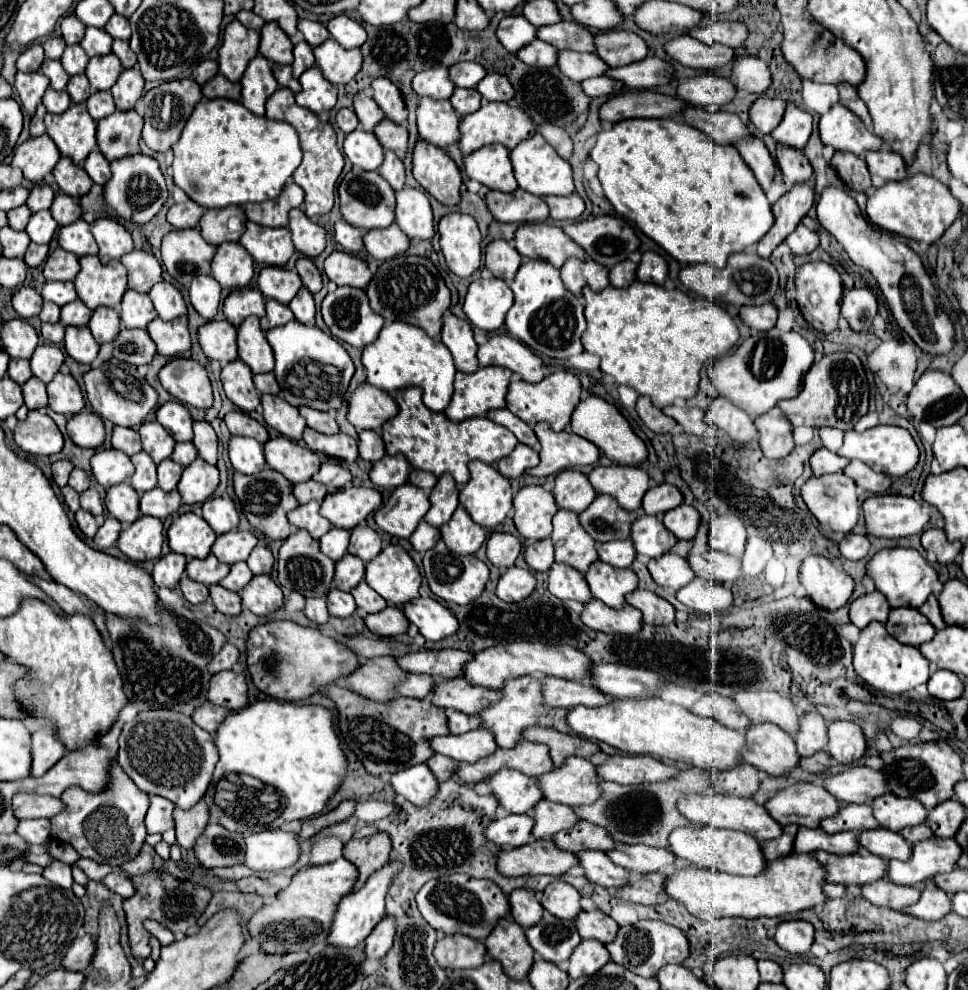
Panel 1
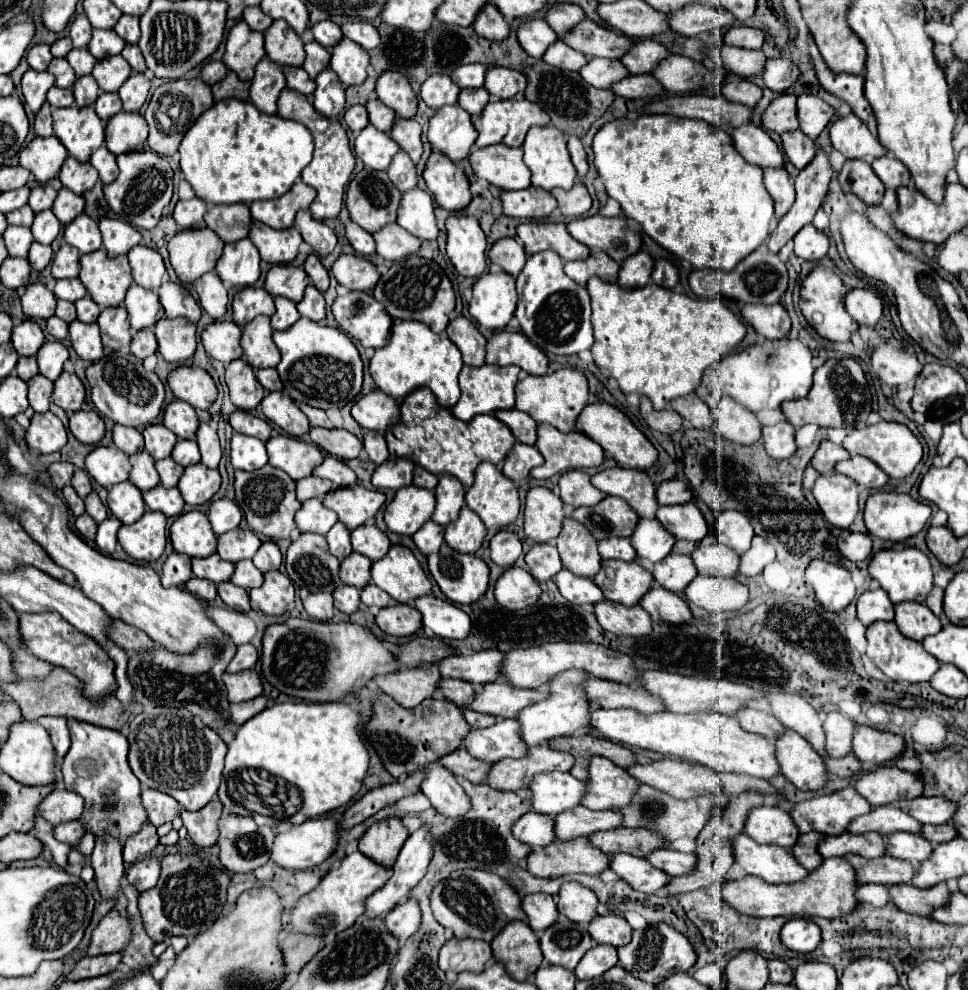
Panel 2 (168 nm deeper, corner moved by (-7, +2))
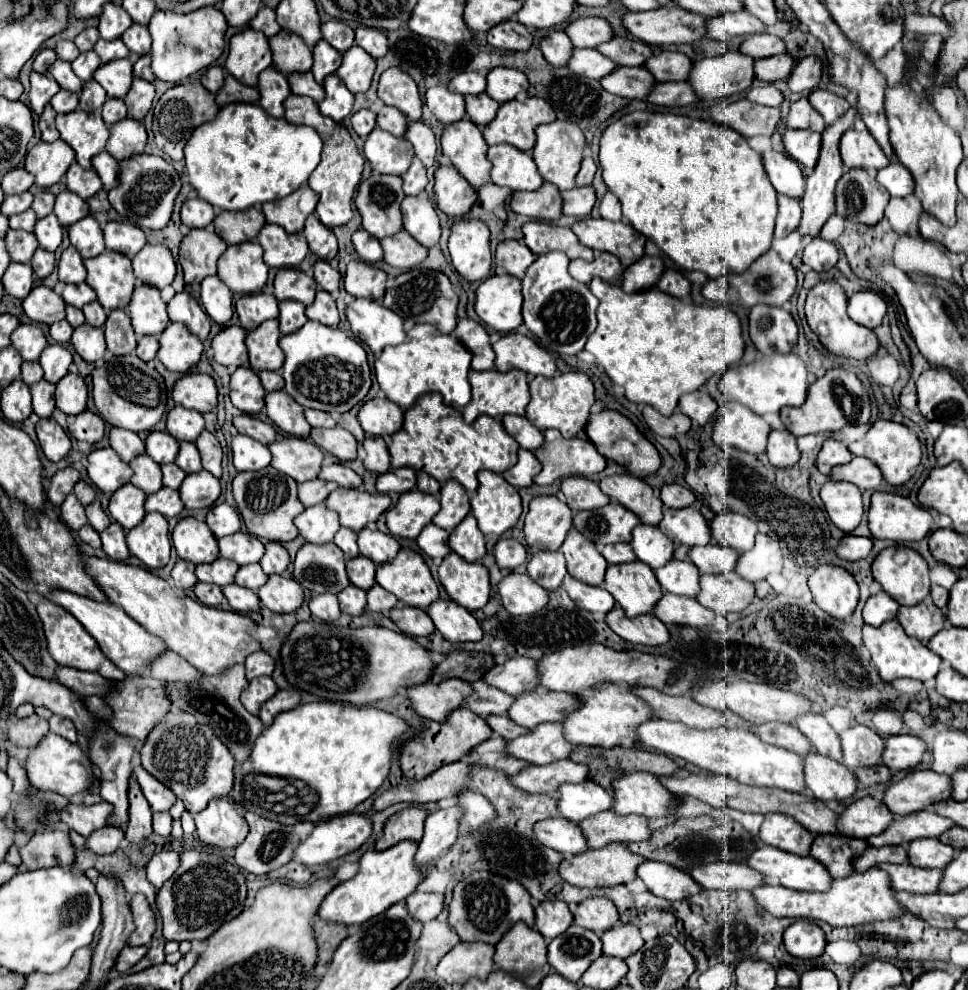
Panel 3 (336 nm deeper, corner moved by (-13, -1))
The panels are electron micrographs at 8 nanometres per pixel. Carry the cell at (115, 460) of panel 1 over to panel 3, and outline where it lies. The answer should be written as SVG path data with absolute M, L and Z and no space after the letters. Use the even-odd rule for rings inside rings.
M94 449L88 455L88 477L104 495L110 497L130 481L132 469L116 455L114 449Z

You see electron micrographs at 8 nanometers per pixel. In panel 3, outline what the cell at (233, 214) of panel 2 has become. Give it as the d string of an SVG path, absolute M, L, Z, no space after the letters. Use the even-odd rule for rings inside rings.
M250 207L244 211L222 211L214 219L214 231L228 245L238 245L256 239L258 231L264 227L266 219L262 211Z

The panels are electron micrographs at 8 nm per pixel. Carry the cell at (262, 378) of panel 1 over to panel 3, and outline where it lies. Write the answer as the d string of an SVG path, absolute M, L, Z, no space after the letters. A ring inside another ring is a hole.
M260 371L258 377L260 377L262 387L266 391L278 391L278 389L284 387L284 379L282 379L282 375L278 371Z

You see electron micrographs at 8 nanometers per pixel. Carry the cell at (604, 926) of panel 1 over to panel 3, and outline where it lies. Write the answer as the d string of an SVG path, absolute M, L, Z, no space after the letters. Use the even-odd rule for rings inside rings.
M616 925L608 929L602 935L602 943L604 943L604 955L618 957L618 959L630 957L644 945L640 931L634 925Z

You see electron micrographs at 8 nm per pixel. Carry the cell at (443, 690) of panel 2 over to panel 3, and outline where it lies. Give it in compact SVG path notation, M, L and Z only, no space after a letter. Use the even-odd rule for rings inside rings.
M482 679L472 683L472 687L476 693L466 701L466 705L478 715L486 715L486 717L488 715L506 715L514 703L512 695L508 695L488 683L482 683Z

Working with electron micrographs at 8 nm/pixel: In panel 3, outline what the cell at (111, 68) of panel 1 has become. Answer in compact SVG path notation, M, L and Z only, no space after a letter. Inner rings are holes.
M116 59L104 63L96 69L94 79L106 89L108 97L124 97L132 85L132 61L130 59Z

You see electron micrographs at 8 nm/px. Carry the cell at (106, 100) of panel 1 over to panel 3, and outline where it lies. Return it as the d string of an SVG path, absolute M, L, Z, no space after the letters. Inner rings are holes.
M106 99L106 103L102 105L102 119L106 121L106 125L112 125L124 117L126 117L124 101L122 99Z

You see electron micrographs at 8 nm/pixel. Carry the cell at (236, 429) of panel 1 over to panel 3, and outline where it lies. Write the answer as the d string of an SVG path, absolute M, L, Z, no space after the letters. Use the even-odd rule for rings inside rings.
M238 415L238 417L234 417L234 427L238 429L238 433L248 435L248 437L264 443L264 445L268 445L268 443L272 443L276 439L274 427L270 423L264 423L260 419L252 417L252 415Z

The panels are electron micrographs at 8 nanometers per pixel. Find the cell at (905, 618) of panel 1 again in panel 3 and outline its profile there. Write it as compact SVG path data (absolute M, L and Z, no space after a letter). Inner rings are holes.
M920 603L914 607L900 607L898 621L910 637L920 639L924 645L932 635L944 629L946 617L934 603Z

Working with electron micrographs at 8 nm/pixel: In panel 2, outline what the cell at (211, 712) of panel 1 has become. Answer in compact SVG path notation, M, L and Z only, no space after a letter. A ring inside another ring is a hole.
M258 696L250 702L238 702L238 704L230 704L230 722L234 724L244 724L246 720L250 720L252 716L256 716L258 712L262 712L268 704L266 696Z

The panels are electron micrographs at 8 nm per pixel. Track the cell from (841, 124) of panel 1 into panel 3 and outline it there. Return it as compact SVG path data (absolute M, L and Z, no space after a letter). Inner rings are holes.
M846 131L840 139L840 153L848 169L866 167L878 171L890 163L876 139L868 131Z

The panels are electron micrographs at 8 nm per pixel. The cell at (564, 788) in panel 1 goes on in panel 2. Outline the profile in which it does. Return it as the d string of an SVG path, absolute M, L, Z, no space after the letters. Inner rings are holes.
M594 756L588 766L586 796L582 796L582 806L590 810L616 810L630 804L636 788L638 780L626 776L624 768L606 758Z

